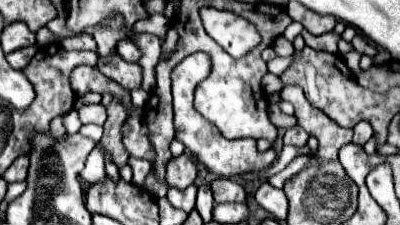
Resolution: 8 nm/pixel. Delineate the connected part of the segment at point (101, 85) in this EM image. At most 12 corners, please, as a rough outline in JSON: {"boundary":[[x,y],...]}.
{"boundary":[[77,66],[71,86],[77,96],[119,90],[125,104],[129,94],[121,86],[103,78],[97,68]]}

